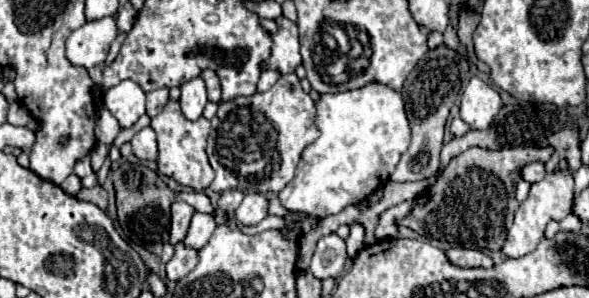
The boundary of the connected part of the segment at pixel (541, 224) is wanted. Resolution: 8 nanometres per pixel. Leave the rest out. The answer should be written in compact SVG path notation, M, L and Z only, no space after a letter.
M561 159L557 169L553 173L547 173L539 183L533 183L529 189L529 197L519 205L517 213L515 213L515 223L507 233L507 241L503 245L503 253L507 257L523 257L527 253L531 253L537 243L543 239L545 227L551 219L563 219L567 217L567 213L571 211L571 203L573 203L573 173L567 167L567 159Z

